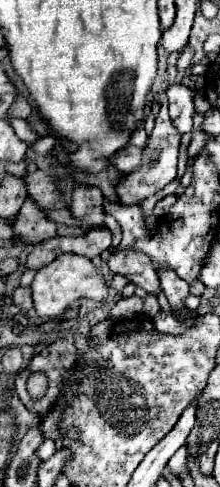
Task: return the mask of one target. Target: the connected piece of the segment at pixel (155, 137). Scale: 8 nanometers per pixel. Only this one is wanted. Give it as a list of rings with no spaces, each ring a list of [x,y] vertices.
[[[160,95],[160,113],[156,117],[156,125],[154,125],[154,131],[150,133],[148,137],[148,143],[146,143],[146,151],[144,151],[144,157],[142,157],[142,167],[128,173],[124,177],[124,181],[118,183],[116,187],[116,193],[118,193],[118,201],[122,205],[138,205],[142,203],[144,199],[160,193],[174,177],[176,177],[176,163],[178,163],[178,149],[180,149],[180,133],[174,129],[170,117],[168,117],[168,101],[164,95]]]

